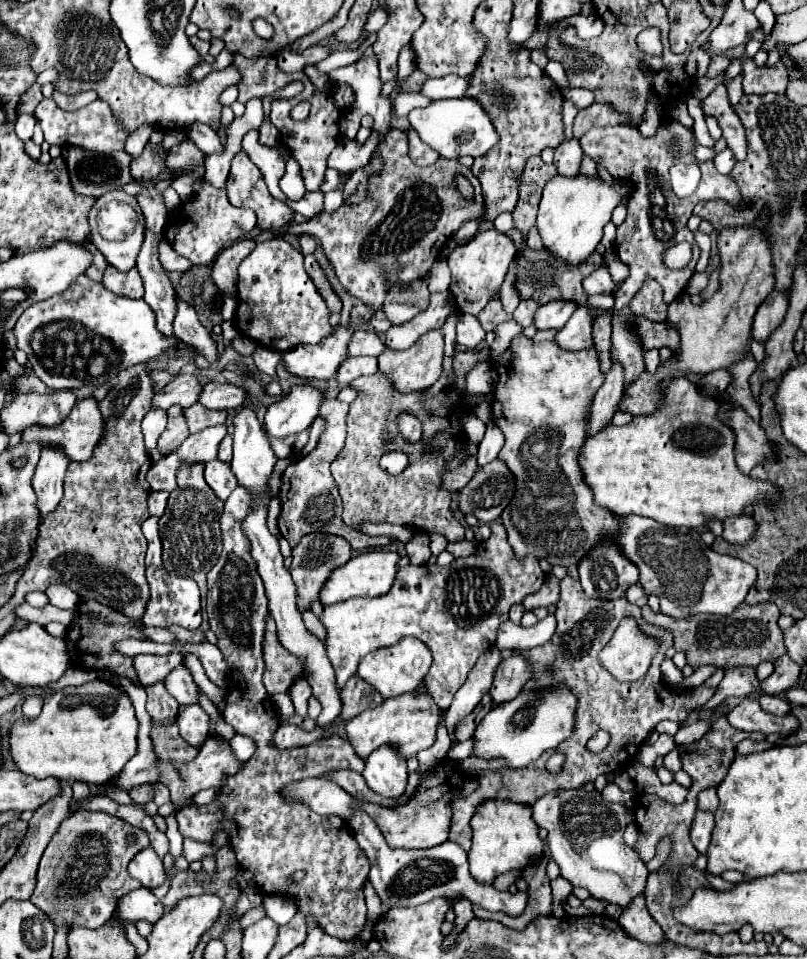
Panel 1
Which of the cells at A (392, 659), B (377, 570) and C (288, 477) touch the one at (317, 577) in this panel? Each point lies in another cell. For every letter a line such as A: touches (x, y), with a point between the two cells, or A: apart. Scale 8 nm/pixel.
A: apart
B: touches (330, 575)
C: touches (328, 534)

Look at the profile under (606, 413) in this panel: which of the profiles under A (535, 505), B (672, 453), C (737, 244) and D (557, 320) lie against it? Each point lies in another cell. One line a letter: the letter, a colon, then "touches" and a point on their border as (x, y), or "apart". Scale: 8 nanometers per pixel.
A: touches (592, 405)
B: touches (600, 431)
C: touches (622, 398)
D: apart

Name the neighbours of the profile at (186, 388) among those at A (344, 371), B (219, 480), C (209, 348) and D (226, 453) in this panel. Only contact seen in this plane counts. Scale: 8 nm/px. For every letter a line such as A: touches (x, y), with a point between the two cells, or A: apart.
A: apart
B: apart
C: apart
D: apart

